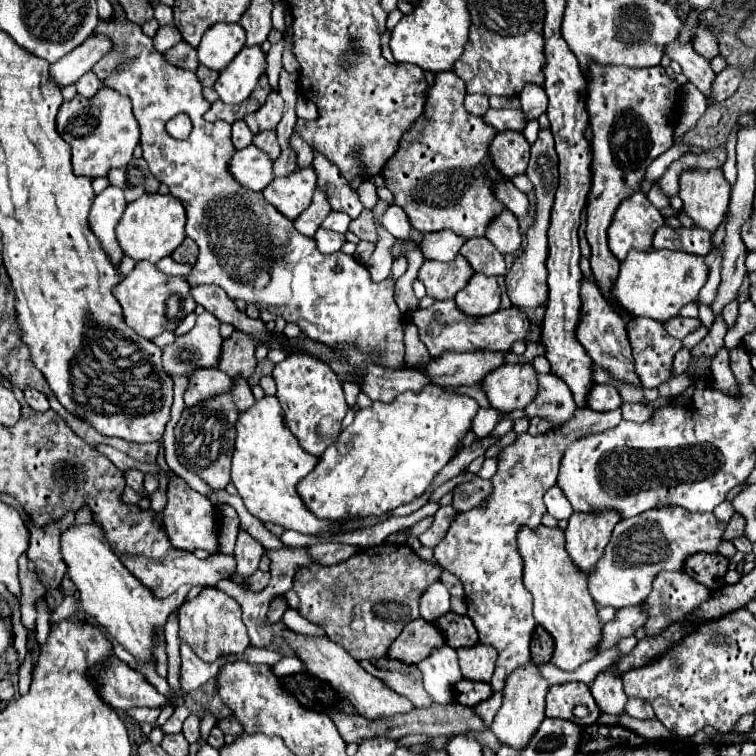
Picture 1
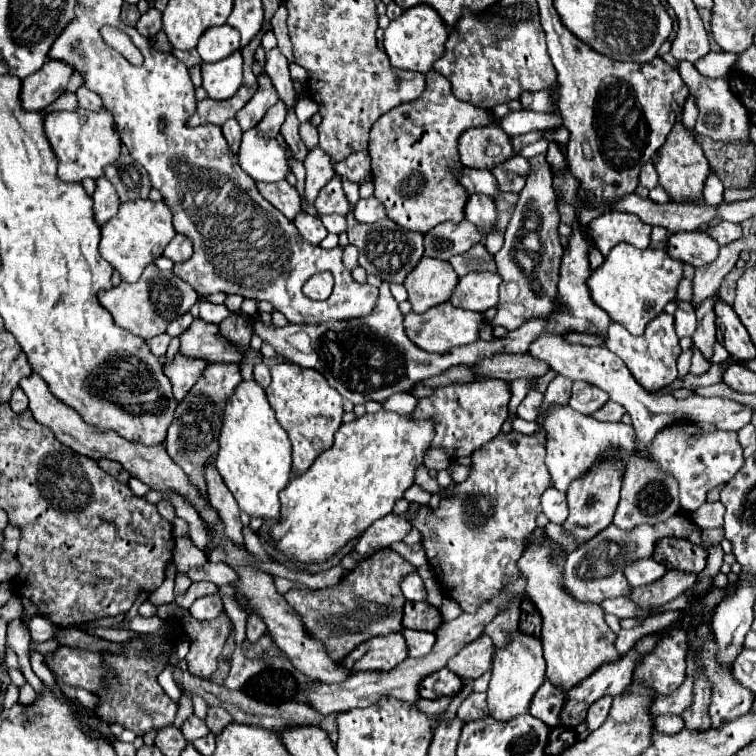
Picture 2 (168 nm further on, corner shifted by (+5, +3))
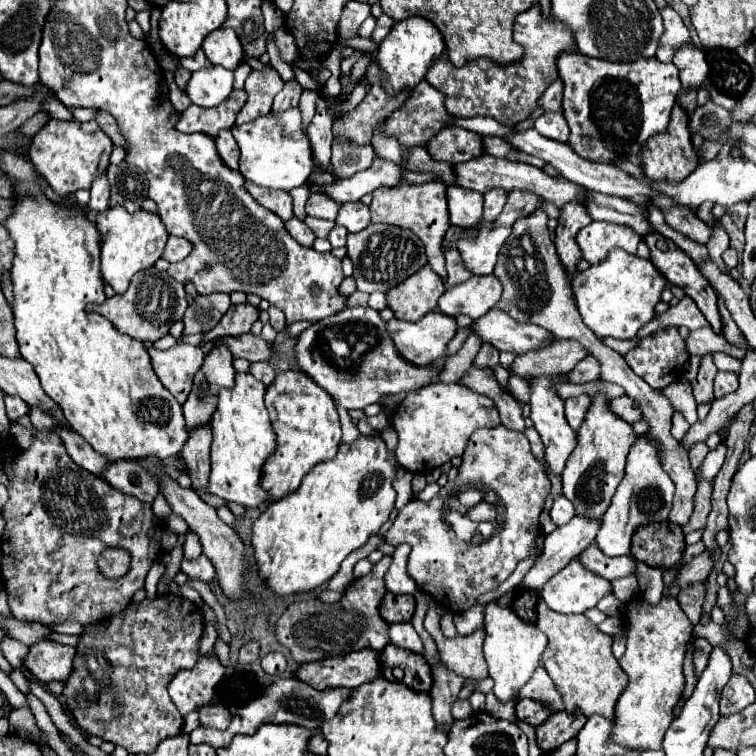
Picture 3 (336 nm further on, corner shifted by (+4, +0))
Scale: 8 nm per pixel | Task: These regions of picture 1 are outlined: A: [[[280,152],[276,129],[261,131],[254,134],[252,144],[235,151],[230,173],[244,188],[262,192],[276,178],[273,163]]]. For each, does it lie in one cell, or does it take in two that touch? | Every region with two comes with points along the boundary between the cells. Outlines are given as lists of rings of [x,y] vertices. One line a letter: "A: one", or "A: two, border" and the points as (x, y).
A: two, border (252, 144), (259, 147), (273, 161)

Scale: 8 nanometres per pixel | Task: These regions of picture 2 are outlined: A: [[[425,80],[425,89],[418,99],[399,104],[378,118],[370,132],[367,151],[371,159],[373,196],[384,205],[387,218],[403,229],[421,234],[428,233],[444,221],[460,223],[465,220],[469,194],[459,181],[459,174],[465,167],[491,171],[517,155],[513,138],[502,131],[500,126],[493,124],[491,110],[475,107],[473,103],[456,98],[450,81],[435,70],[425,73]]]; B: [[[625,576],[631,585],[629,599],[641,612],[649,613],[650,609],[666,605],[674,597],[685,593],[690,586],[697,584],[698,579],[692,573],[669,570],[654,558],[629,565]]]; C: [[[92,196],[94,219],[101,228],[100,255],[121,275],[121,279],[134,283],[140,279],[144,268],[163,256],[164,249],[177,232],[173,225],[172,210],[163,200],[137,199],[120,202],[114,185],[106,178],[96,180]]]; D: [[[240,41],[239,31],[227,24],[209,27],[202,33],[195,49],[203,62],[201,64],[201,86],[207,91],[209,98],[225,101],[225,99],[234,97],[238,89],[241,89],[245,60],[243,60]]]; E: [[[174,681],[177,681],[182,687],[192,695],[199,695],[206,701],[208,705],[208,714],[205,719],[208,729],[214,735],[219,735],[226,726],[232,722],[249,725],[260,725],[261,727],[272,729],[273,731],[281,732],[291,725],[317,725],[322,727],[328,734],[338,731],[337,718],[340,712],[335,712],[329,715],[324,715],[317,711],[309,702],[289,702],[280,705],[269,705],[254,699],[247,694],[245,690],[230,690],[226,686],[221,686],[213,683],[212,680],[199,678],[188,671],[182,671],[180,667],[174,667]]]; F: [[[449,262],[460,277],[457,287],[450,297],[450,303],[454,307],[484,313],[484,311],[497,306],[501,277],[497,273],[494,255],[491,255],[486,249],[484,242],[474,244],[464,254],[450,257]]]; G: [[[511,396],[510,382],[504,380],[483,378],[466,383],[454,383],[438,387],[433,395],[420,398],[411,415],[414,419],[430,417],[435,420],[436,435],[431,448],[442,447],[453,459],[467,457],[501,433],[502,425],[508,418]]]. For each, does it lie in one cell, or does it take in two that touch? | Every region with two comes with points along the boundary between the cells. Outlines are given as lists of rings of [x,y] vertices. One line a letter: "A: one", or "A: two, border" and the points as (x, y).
A: two, border (492, 124), (469, 128), (459, 138), (457, 143), (459, 160), (465, 166)
B: two, border (669, 571), (659, 580), (631, 588)
C: two, border (121, 202), (117, 212), (100, 227)
D: two, border (239, 48), (220, 60), (203, 62)
E: two, border (208, 708), (219, 706), (234, 721)
F: two, border (496, 272), (470, 271), (460, 277)
G: one

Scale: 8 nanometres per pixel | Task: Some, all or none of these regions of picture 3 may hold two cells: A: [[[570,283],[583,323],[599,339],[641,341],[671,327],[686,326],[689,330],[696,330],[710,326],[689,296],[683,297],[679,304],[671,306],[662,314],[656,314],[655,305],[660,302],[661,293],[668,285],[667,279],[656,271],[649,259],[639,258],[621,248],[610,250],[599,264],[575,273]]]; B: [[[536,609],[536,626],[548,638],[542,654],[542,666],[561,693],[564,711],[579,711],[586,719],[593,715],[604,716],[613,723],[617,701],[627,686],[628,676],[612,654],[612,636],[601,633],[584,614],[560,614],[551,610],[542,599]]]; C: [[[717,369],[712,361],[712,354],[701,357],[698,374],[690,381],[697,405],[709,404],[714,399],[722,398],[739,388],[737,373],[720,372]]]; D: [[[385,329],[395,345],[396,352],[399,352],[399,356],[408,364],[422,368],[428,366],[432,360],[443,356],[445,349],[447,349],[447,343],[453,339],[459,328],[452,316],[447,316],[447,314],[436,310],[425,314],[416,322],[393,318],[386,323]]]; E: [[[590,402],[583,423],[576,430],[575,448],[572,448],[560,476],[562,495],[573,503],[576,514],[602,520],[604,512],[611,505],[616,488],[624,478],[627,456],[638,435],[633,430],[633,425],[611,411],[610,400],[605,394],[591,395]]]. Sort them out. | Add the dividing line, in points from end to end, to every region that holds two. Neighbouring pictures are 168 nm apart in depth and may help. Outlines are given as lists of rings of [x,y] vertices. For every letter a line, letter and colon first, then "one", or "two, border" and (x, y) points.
A: two, border (655, 313), (635, 333), (636, 338)
B: one
C: two, border (718, 371), (713, 379), (713, 395), (715, 398)
D: one
E: one

